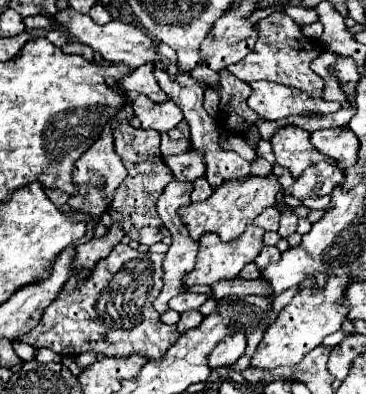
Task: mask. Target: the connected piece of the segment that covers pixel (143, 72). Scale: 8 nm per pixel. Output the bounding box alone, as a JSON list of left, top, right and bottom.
[119,64,169,102]

